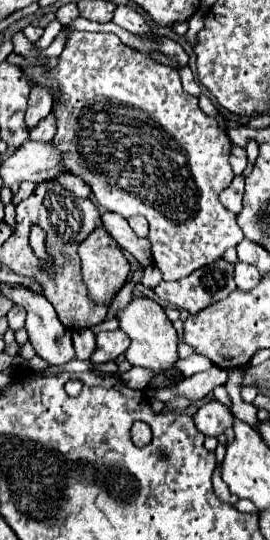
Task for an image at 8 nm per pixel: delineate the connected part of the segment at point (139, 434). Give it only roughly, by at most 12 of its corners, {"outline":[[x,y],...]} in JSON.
{"outline":[[136,421],[131,439],[138,447],[152,440],[149,425]]}

